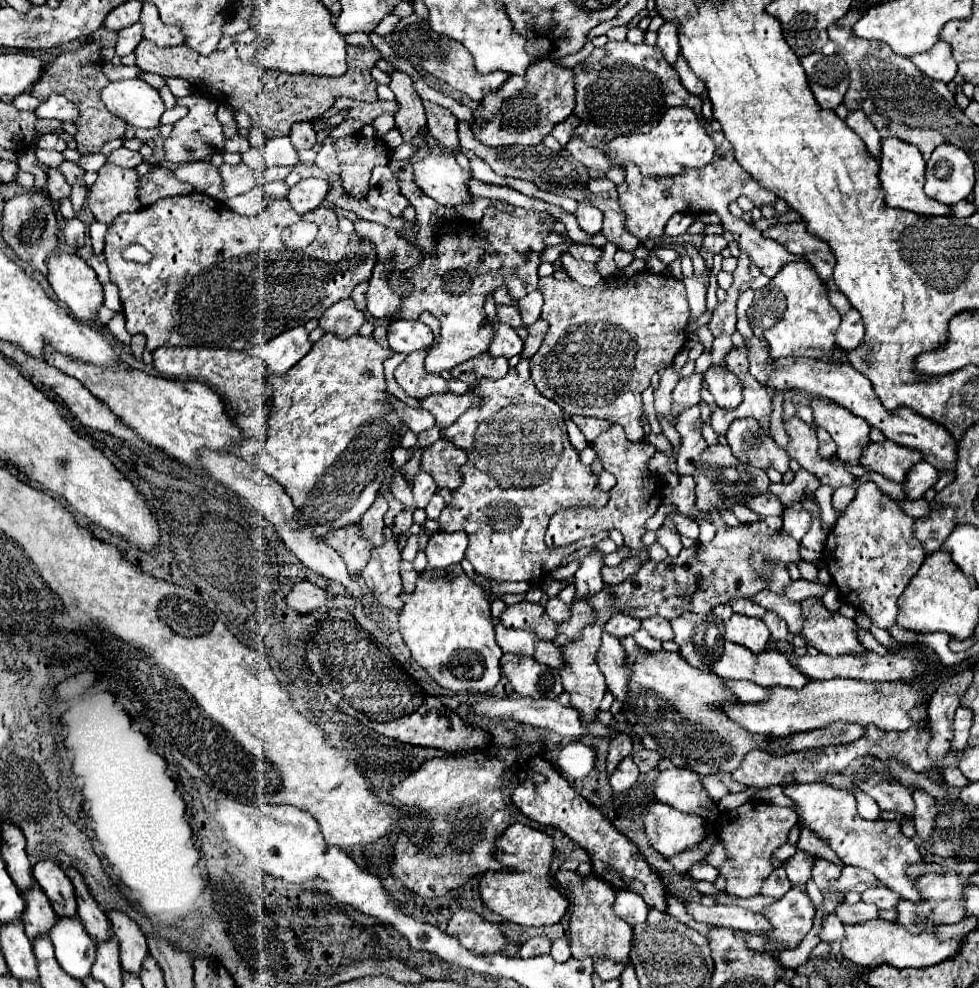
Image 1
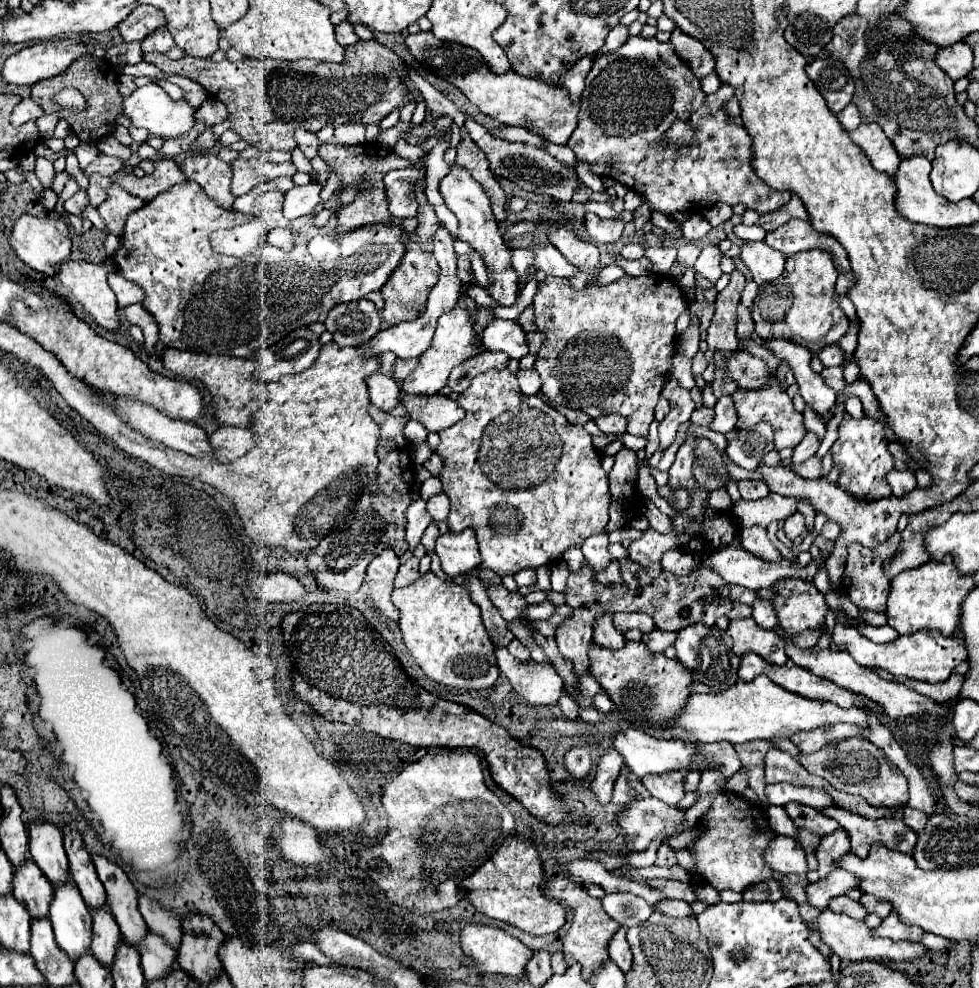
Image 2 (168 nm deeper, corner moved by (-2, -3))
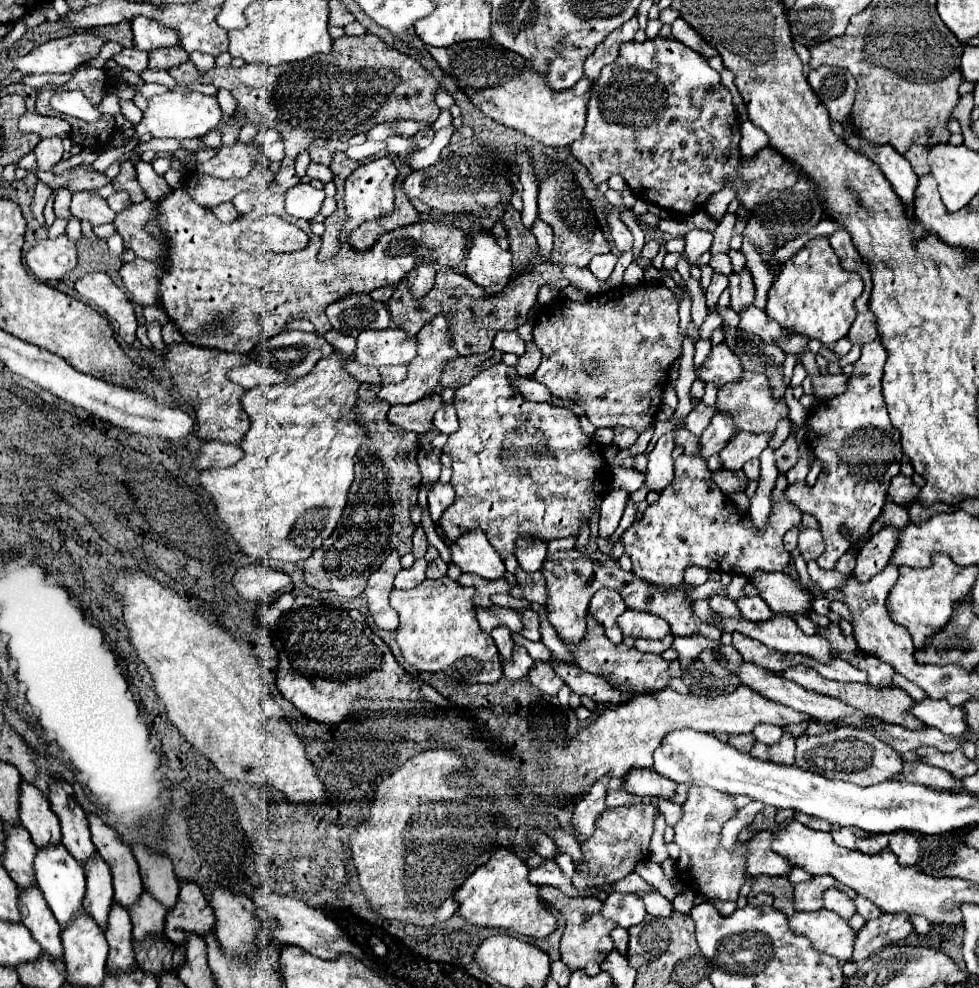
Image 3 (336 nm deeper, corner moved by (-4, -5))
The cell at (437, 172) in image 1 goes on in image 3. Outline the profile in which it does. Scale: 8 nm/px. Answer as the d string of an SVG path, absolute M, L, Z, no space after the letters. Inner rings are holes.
M472 232L464 274L484 288L486 296L502 292L512 278L510 252L502 250L492 234Z

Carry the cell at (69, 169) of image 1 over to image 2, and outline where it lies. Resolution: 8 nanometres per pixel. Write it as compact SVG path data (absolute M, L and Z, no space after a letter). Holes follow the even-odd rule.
M92 174L88 180L90 180L90 186L88 186L86 194L90 198L90 204L100 206L100 202L104 202L104 198L106 198L106 188L110 186L110 178L104 178L100 174Z

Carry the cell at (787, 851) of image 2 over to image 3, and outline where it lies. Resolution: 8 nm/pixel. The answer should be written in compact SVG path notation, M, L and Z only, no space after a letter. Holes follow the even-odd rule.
M758 832L746 844L746 872L752 876L770 874L770 876L786 876L790 872L790 864L782 860L770 848L770 832Z

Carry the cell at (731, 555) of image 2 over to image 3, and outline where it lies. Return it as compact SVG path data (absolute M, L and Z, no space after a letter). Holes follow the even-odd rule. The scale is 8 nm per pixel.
M880 340L864 344L862 356L854 362L854 372L848 378L846 392L840 396L830 396L830 398L822 400L816 408L810 410L810 414L806 418L804 446L810 448L812 454L822 462L822 470L820 470L820 476L814 486L808 486L808 484L804 484L802 488L790 486L786 490L786 496L802 512L812 514L820 522L820 532L826 542L826 550L818 558L818 564L824 570L834 570L836 560L852 548L854 540L858 540L860 536L864 536L870 530L872 522L882 512L882 504L886 502L886 492L888 492L890 480L896 474L900 474L900 464L902 464L902 456L904 456L902 448L900 448L900 436L888 418L888 410L886 410L884 398L880 392L880 378L882 378L882 368L884 368L886 358L888 358L888 354ZM842 526L846 526L850 530L848 536L842 534Z

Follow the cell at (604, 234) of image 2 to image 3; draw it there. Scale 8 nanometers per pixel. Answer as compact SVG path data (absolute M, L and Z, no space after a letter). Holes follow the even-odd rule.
M612 206L610 208L610 240L614 242L614 246L620 250L620 252L626 252L632 248L632 232L628 230L628 226L620 220L618 212L622 208L618 206Z

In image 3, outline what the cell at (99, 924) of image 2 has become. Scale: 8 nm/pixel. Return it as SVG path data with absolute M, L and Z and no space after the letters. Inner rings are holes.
M94 852L94 856L90 856L82 866L86 872L86 894L84 894L82 906L104 930L106 916L108 916L110 906L114 902L110 868L98 852Z

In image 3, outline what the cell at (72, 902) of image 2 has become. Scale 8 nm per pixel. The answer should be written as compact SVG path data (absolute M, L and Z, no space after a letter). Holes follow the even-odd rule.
M48 844L46 848L38 848L36 858L34 858L34 876L36 884L42 890L50 910L54 912L56 920L60 926L66 926L70 918L78 912L82 906L82 896L86 892L86 878L84 878L84 868L70 852L64 848L64 844Z

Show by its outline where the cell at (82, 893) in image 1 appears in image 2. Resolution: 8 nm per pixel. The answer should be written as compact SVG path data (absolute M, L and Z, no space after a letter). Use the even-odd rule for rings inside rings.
M64 830L64 848L66 848L66 854L68 854L72 880L78 886L86 906L92 912L102 908L106 904L104 886L100 886L100 880L98 880L98 874L94 870L92 858L88 856L88 852L82 846L82 838L76 832Z

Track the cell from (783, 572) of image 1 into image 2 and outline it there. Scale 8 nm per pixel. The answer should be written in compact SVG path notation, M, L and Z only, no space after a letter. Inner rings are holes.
M744 528L740 532L740 544L744 550L748 550L750 554L766 560L766 562L778 562L782 560L780 550L768 540L766 536L766 528Z

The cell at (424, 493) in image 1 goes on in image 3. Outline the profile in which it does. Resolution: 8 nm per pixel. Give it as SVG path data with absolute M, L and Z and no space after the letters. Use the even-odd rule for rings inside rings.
M416 528L416 532L414 532L414 558L418 560L418 558L424 558L424 554L426 554L426 548L428 548L428 538L426 538L426 534L424 534L424 530L422 528Z

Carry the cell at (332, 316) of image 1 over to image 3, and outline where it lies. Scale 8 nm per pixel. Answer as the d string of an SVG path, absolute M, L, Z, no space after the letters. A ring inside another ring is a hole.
M348 294L348 296L332 302L326 308L326 316L334 330L338 330L346 336L354 336L354 338L358 338L358 334L366 328L388 328L388 322L390 322L390 314L388 314L386 306L382 302L372 300L368 294Z

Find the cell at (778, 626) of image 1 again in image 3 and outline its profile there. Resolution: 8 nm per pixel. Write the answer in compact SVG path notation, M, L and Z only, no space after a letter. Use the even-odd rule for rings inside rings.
M744 596L736 602L736 606L744 618L754 620L754 622L762 622L762 620L768 620L772 616L770 606L760 596L752 596L752 598Z

